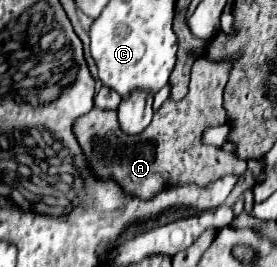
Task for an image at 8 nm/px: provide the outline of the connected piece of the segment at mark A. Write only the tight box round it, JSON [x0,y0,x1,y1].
[73,54,247,196]

